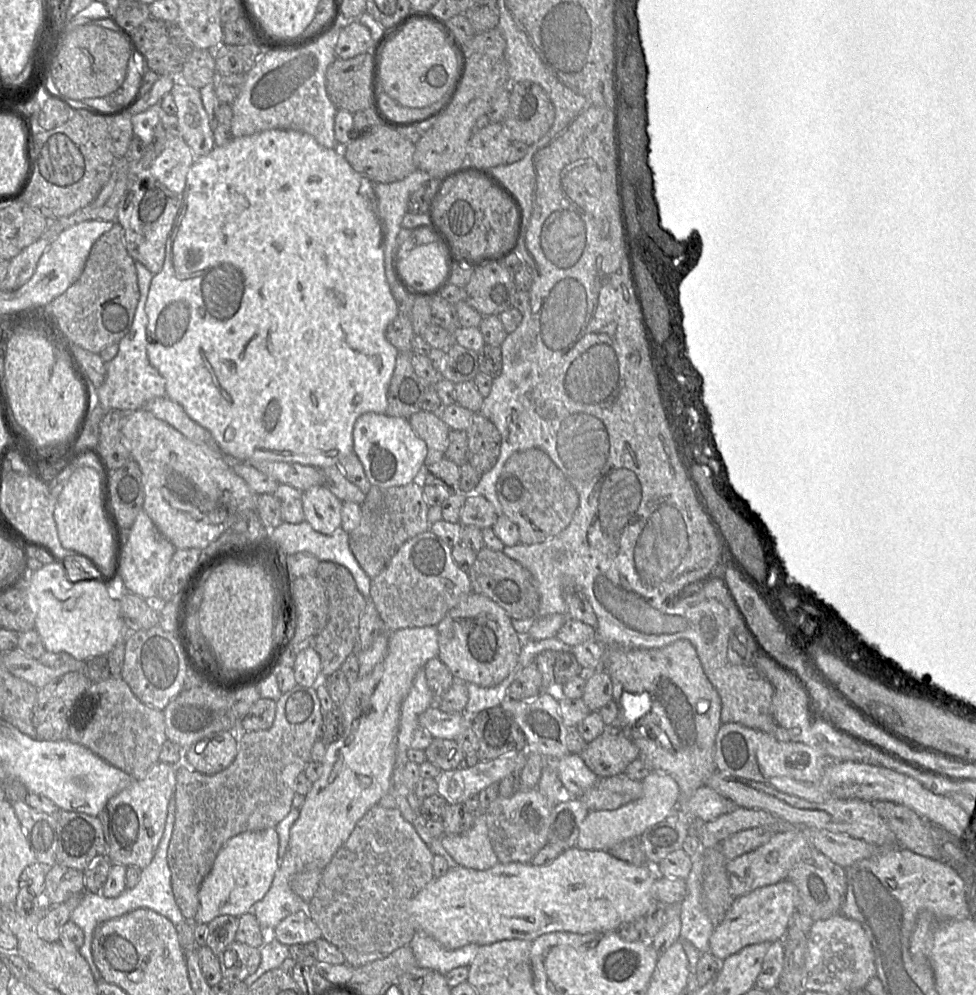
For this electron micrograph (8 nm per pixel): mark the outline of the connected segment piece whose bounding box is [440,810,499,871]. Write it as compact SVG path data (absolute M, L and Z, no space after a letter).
M482 810L476 813L473 826L461 835L440 837L442 846L454 859L457 865L474 870L488 870L499 863L499 860L492 848L486 818Z

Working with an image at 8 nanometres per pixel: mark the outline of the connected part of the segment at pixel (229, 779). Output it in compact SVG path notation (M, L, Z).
M296 684L291 690L282 693L281 697L276 701L276 712L275 718L272 726L266 730L258 730L251 732L238 732L238 753L234 762L223 771L206 775L198 771L191 769L188 765L181 763L176 767L176 814L175 814L175 824L173 829L172 838L167 852L168 865L171 870L171 882L174 897L178 907L180 908L185 920L193 922L196 913L199 909L199 889L210 873L214 861L223 845L232 837L249 831L260 831L267 828L275 828L279 822L281 822L291 811L292 801L294 799L296 792L296 779L297 776L303 772L306 766L311 762L311 750L315 742L320 739L320 731L322 727L324 714L321 709L320 701L316 693L315 687L304 687Z

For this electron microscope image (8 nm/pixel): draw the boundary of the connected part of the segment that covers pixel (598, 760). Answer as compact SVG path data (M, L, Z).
M616 722L606 726L602 734L587 743L580 756L590 770L599 778L603 778L624 773L627 766L639 757L639 749L624 734L622 726Z

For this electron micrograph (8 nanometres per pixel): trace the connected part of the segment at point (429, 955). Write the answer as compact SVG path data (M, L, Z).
M416 931L409 946L419 967L430 968L442 975L457 967L469 967L480 947L472 943L449 950L421 931Z

